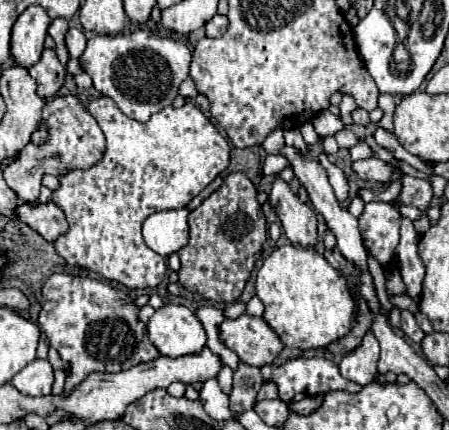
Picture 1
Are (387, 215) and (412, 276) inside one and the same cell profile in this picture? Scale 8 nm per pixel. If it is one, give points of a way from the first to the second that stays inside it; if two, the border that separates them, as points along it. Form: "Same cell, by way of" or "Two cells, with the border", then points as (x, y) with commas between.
Two cells, with the border (395, 262), (394, 258), (396, 248), (398, 247), (399, 241), (401, 239), (401, 221), (403, 220), (403, 217)

